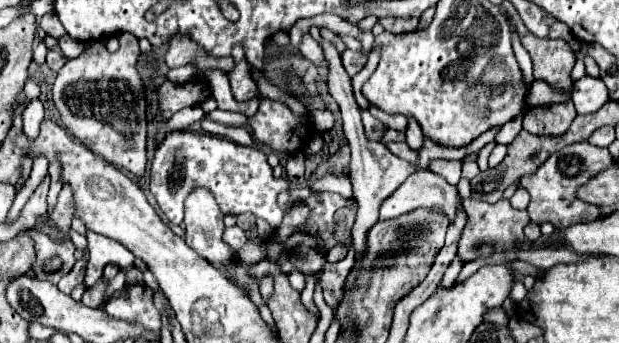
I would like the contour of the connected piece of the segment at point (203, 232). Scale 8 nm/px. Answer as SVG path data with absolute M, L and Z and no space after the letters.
M199 188L199 190L191 192L189 198L185 200L185 226L187 226L187 230L185 230L185 244L191 246L199 256L203 256L205 260L209 260L221 274L225 274L239 290L243 290L243 292L249 296L249 290L247 290L245 286L237 284L235 278L229 276L229 270L233 270L235 266L241 266L241 268L247 272L247 276L249 276L249 274L251 274L251 268L255 268L255 264L245 264L245 262L241 262L239 258L235 258L235 250L223 240L223 232L225 232L223 214L221 214L219 206L215 204L213 196L211 196L207 190Z

